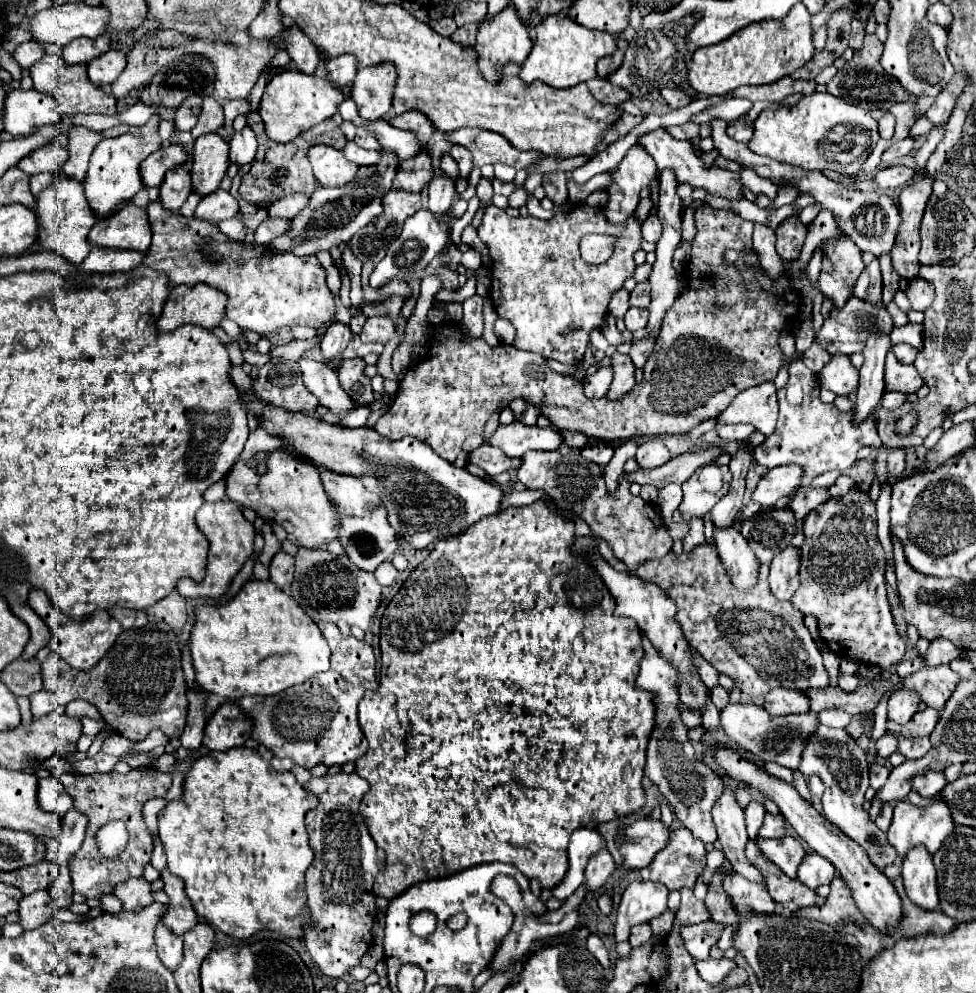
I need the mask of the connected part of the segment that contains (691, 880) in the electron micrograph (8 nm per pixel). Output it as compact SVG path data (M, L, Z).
M686 828L670 832L670 844L658 852L648 868L642 868L642 878L662 882L668 890L680 890L684 886L694 888L698 876L706 870L704 844L686 832Z

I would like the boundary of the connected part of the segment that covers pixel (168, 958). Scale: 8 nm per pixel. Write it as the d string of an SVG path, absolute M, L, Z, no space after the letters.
M158 924L156 946L158 946L158 956L160 956L162 964L174 972L174 968L178 968L178 964L182 964L182 952L184 952L182 936L176 936L174 932L166 930L164 924Z

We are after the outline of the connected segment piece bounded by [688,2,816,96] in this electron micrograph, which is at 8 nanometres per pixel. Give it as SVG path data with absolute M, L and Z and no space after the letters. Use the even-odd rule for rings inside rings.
M798 2L782 20L762 20L762 24L750 24L750 28L742 28L742 32L734 32L730 40L696 50L688 62L690 86L704 96L726 96L742 84L762 86L790 76L816 52L812 46L810 18L812 14L806 6Z

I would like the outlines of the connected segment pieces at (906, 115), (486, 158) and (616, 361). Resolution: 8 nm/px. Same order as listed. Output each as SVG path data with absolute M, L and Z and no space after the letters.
M902 102L898 106L892 106L890 112L896 116L896 132L892 136L892 142L898 142L898 140L904 140L908 138L910 134L910 126L916 122L914 118L914 110L912 110L912 104L910 102Z
M460 128L450 136L454 144L462 144L472 152L476 166L504 162L510 166L518 166L518 170L528 170L544 158L538 156L538 152L518 152L504 136L486 132L482 128Z
M614 352L612 354L612 368L614 368L614 382L610 386L610 392L608 392L608 398L610 400L620 400L626 392L630 392L634 388L634 364L630 360L630 356L624 356L624 354L618 354Z

